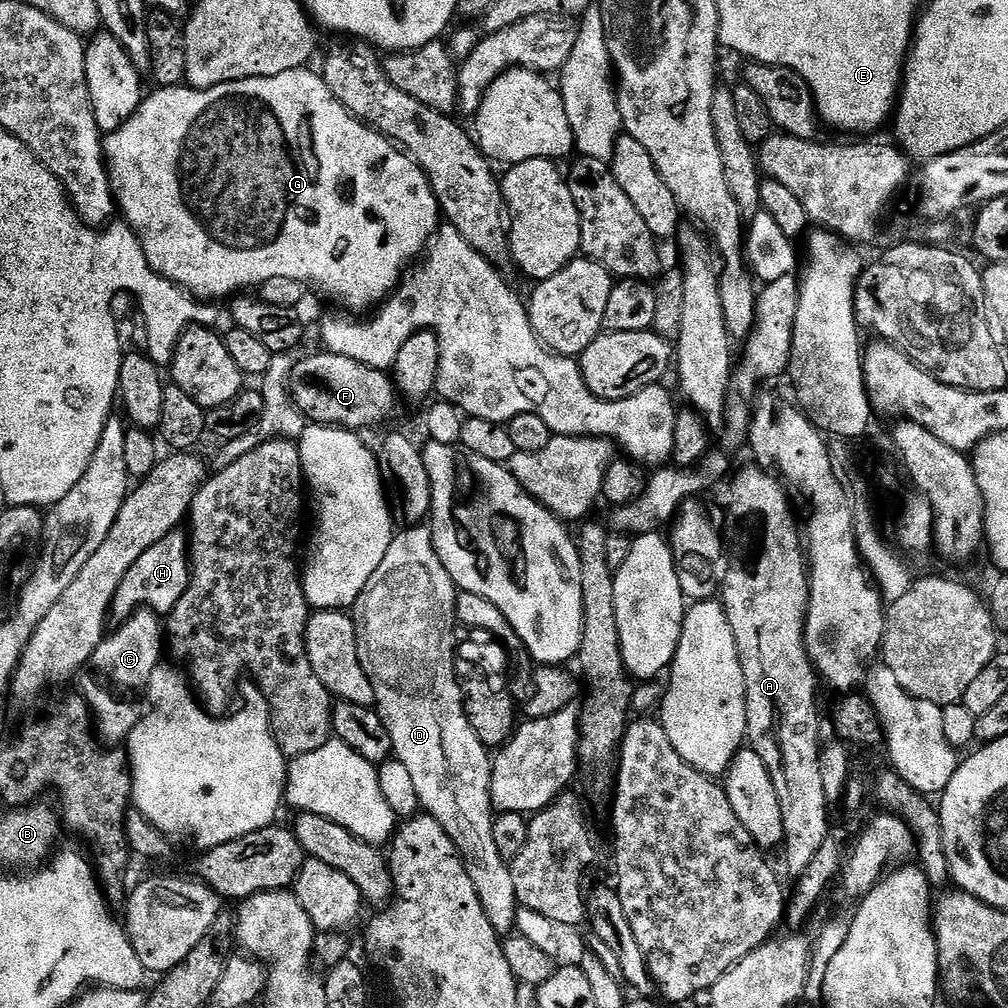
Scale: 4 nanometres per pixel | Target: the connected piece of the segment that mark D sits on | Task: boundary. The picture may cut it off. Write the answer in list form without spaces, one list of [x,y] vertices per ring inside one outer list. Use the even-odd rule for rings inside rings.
[[[393,539],[378,570],[374,570],[370,582],[366,582],[360,591],[359,598],[350,609],[356,627],[358,658],[368,669],[376,695],[375,711],[379,712],[390,734],[395,759],[406,766],[414,781],[420,808],[434,817],[446,834],[450,834],[454,846],[464,859],[466,874],[470,874],[470,882],[474,882],[474,890],[478,890],[478,902],[482,902],[486,918],[490,918],[497,933],[508,934],[513,931],[512,923],[516,920],[518,905],[509,861],[498,854],[498,845],[494,843],[494,809],[490,794],[492,756],[480,736],[474,734],[468,713],[464,711],[460,683],[456,677],[458,653],[456,636],[452,631],[458,628],[458,589],[450,574],[446,574],[435,551],[425,548],[415,548],[408,540]]]

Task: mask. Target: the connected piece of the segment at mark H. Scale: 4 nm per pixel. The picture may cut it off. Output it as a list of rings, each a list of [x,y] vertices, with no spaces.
[[[177,530],[154,542],[154,546],[150,546],[150,550],[146,550],[146,554],[142,554],[138,562],[130,566],[130,570],[126,570],[112,599],[110,616],[113,621],[126,621],[141,610],[154,612],[164,618],[175,610],[182,594],[186,594],[190,575],[190,550],[185,533],[184,536],[182,533],[183,531]]]

